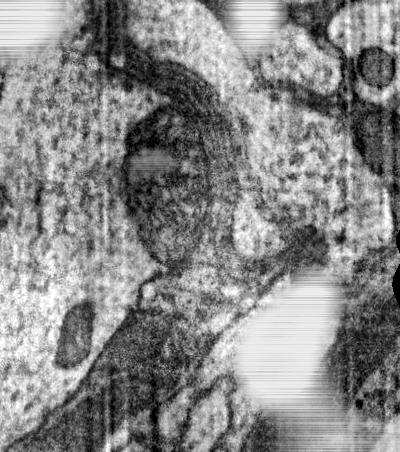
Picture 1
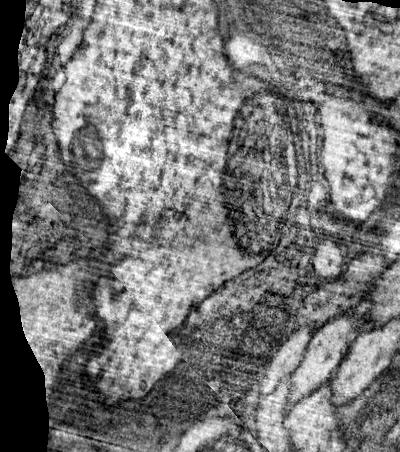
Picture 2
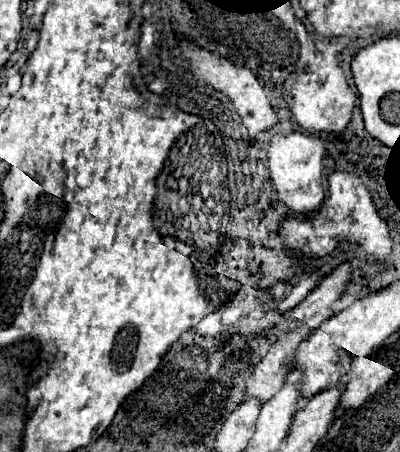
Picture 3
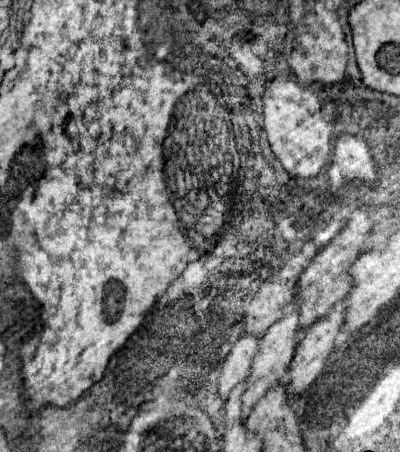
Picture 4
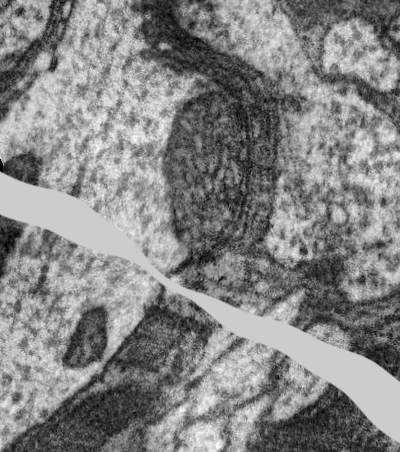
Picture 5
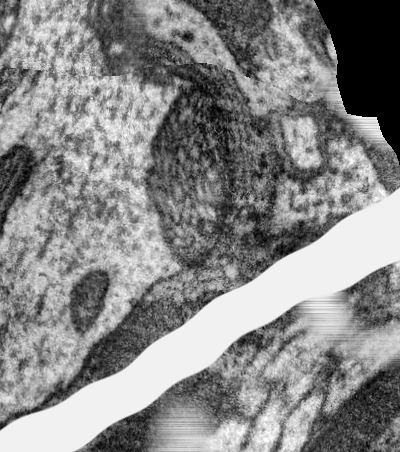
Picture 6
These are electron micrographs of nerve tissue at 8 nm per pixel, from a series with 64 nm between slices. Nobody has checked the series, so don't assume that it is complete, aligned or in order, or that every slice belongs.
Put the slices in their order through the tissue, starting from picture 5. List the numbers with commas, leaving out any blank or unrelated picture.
5, 1, 6, 3, 4, 2

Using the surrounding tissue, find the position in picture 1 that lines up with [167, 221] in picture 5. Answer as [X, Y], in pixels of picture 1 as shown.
[128, 240]

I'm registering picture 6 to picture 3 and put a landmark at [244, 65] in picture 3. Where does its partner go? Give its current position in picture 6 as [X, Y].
[207, 16]

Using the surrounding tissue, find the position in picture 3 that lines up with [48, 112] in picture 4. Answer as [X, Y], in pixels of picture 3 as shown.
[48, 135]

